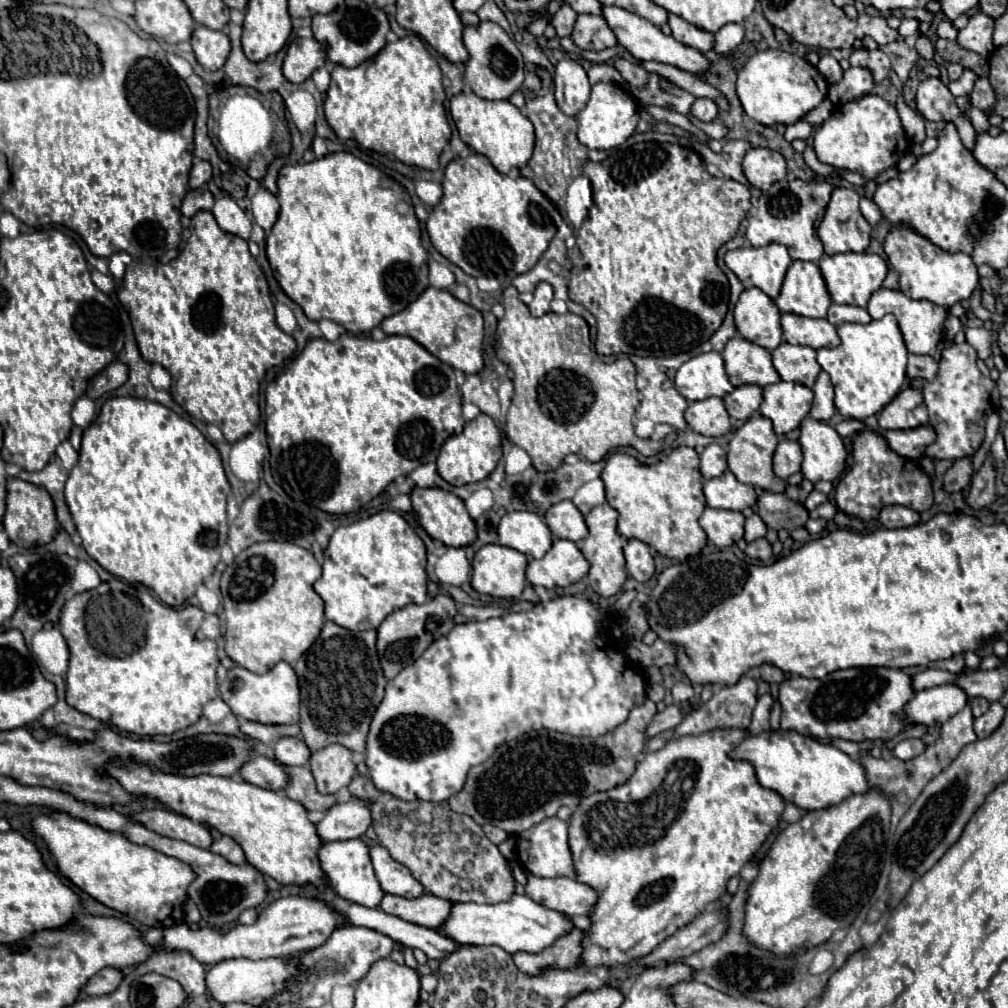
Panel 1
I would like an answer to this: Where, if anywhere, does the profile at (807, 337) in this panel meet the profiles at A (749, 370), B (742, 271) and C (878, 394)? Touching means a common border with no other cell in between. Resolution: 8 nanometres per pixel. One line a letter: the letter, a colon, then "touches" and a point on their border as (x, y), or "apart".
A: apart
B: apart
C: touches (834, 346)

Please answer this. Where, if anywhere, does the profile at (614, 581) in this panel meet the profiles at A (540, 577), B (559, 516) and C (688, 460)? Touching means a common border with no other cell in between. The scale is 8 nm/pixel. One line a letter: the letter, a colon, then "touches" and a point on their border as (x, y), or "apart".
A: touches (585, 558)
B: touches (587, 528)
C: touches (617, 520)

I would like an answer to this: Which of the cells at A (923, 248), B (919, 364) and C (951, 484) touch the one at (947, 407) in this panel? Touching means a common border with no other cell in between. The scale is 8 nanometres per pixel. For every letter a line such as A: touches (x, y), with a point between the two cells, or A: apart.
A: apart
B: touches (926, 377)
C: touches (962, 456)

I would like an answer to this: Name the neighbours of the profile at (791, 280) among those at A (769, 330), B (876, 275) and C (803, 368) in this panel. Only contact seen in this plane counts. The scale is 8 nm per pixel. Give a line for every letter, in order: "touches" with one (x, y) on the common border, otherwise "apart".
A: touches (777, 306)
B: touches (825, 281)
C: apart

